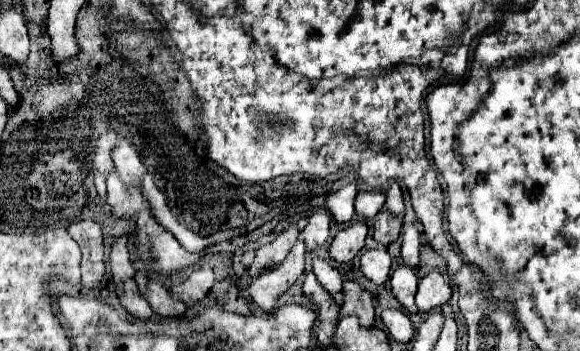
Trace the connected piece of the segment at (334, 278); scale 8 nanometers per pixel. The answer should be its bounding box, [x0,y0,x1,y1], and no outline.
[313,258,343,304]

